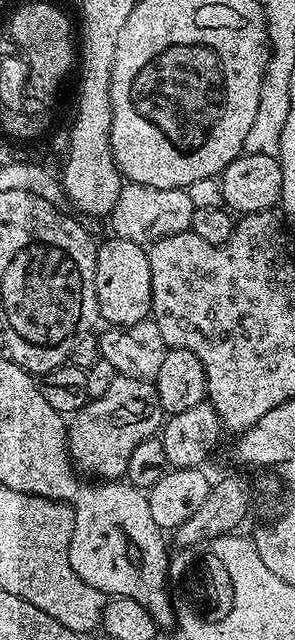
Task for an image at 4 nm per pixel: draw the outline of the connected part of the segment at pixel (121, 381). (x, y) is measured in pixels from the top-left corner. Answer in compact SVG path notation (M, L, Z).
M118 375L103 395L90 399L67 425L70 462L93 479L121 479L135 447L162 428L163 414L153 381Z

